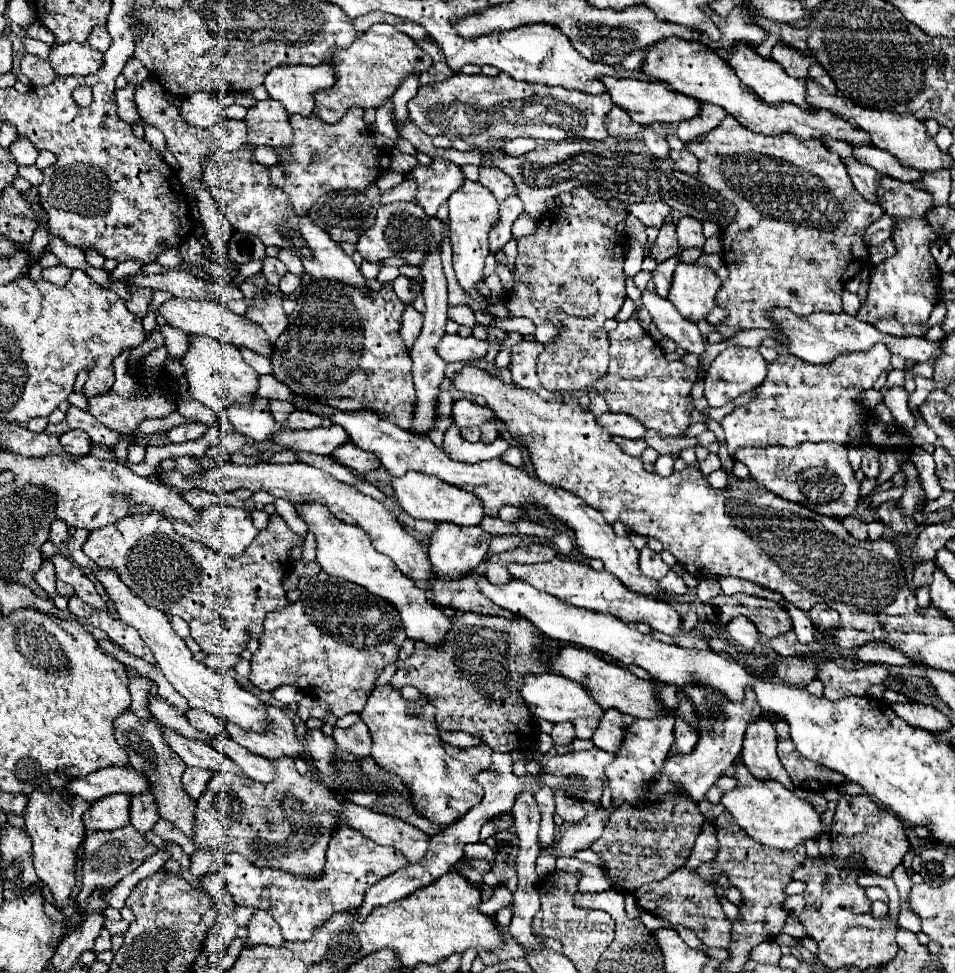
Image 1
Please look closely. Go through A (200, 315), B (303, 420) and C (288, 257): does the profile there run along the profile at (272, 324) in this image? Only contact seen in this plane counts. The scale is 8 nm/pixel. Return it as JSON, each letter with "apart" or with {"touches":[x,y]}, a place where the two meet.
{"A":{"touches":[260,327]},"B":"apart","C":"apart"}

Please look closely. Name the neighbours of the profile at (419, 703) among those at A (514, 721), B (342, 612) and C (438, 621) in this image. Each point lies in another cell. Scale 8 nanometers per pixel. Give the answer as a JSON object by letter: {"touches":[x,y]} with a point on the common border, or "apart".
{"A":{"touches":[420,691]},"B":{"touches":[367,696]},"C":"apart"}

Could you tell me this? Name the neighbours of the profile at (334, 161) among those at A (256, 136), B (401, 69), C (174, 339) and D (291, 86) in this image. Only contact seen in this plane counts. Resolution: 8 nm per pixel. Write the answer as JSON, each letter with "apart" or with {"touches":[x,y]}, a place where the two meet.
{"A":{"touches":[292,133]},"B":{"touches":[339,119]},"C":"apart","D":{"touches":[301,114]}}

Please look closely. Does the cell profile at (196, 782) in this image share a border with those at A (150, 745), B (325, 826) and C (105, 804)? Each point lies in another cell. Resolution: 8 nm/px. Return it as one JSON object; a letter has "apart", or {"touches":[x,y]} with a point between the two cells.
{"A":{"touches":[181,786]},"B":{"touches":[209,780]},"C":"apart"}

